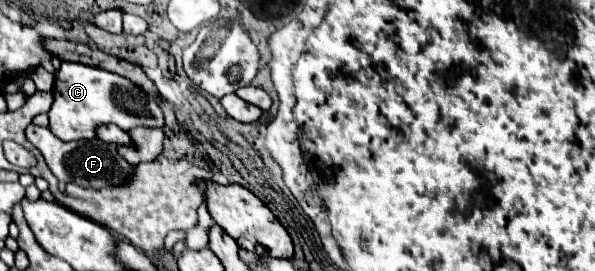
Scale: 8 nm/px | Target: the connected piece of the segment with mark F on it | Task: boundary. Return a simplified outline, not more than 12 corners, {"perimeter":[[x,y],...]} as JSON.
{"perimeter":[[29,124],[27,140],[65,182],[103,188],[131,166],[101,140],[63,142]]}

